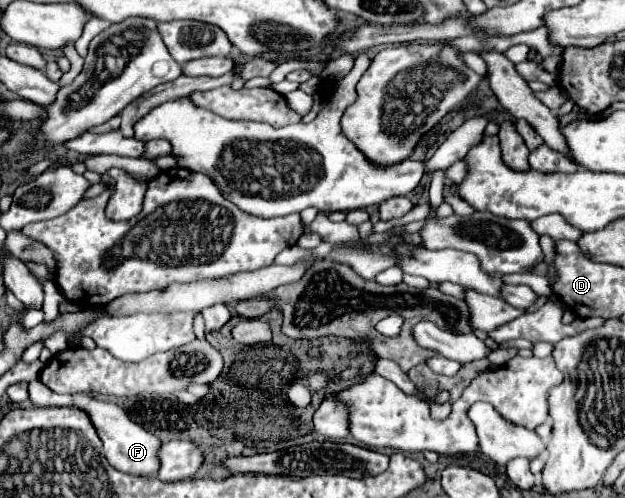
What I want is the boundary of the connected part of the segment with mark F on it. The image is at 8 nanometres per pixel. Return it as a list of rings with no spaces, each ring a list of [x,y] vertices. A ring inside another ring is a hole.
[[[30,381],[30,401],[38,407],[50,407],[50,405],[74,405],[74,407],[82,407],[86,409],[86,413],[90,415],[102,443],[104,443],[104,455],[106,459],[112,463],[114,469],[124,471],[124,473],[132,473],[132,475],[152,475],[160,469],[158,463],[158,449],[162,447],[162,441],[158,437],[154,437],[150,431],[146,431],[142,425],[138,425],[136,421],[132,421],[128,417],[128,413],[110,401],[98,401],[90,395],[84,393],[74,393],[74,395],[58,395],[52,389],[48,389],[42,381]]]

